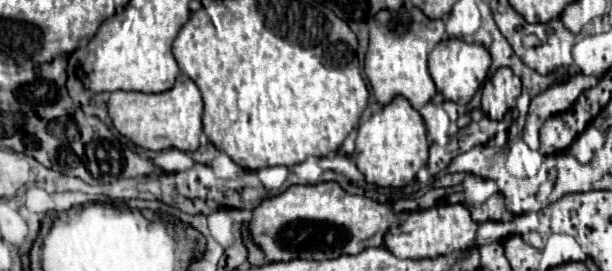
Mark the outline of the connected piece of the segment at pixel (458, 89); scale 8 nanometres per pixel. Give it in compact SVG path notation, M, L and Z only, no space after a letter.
M459 38L441 40L429 54L429 72L437 90L445 96L445 100L453 100L457 104L467 104L473 98L477 88L487 78L489 66L491 66L491 56L487 48L483 48L481 44L463 42Z

